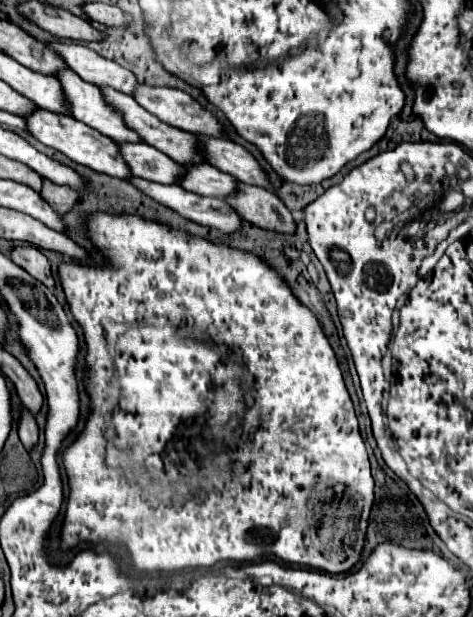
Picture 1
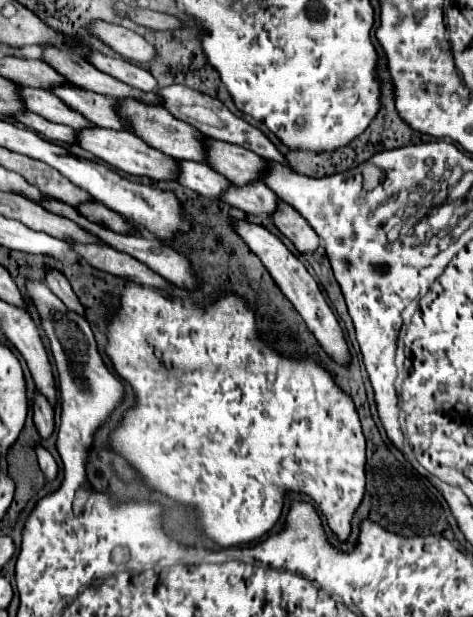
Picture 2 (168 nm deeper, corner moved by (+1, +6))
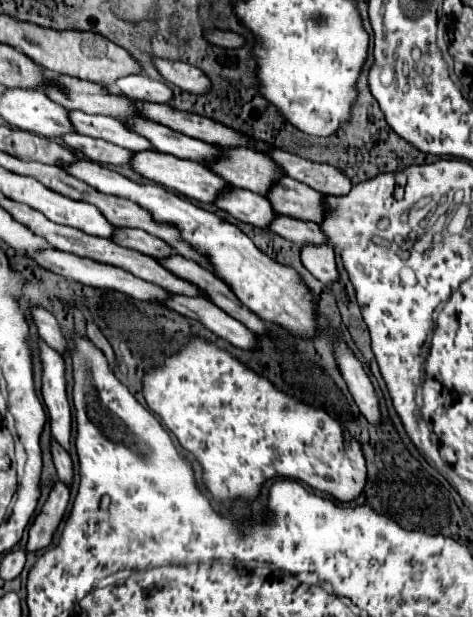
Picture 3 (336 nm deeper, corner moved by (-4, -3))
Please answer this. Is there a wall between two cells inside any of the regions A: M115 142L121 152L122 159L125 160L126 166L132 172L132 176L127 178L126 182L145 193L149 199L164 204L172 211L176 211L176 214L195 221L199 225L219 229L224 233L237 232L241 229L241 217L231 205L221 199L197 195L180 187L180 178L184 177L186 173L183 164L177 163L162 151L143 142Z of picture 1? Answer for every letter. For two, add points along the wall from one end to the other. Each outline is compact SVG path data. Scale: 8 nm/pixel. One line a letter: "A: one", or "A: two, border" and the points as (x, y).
A: two, border (132, 176), (148, 178), (155, 182), (178, 184)

